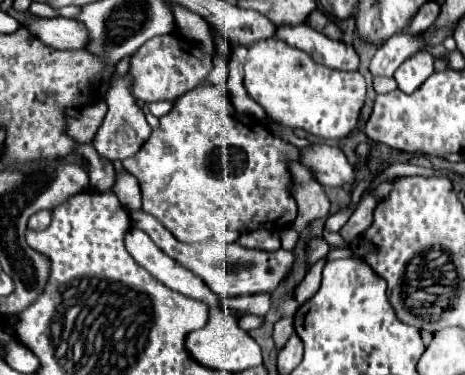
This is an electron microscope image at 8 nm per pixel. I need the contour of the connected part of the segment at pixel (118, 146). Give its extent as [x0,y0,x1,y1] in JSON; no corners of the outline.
[93,72,151,164]

